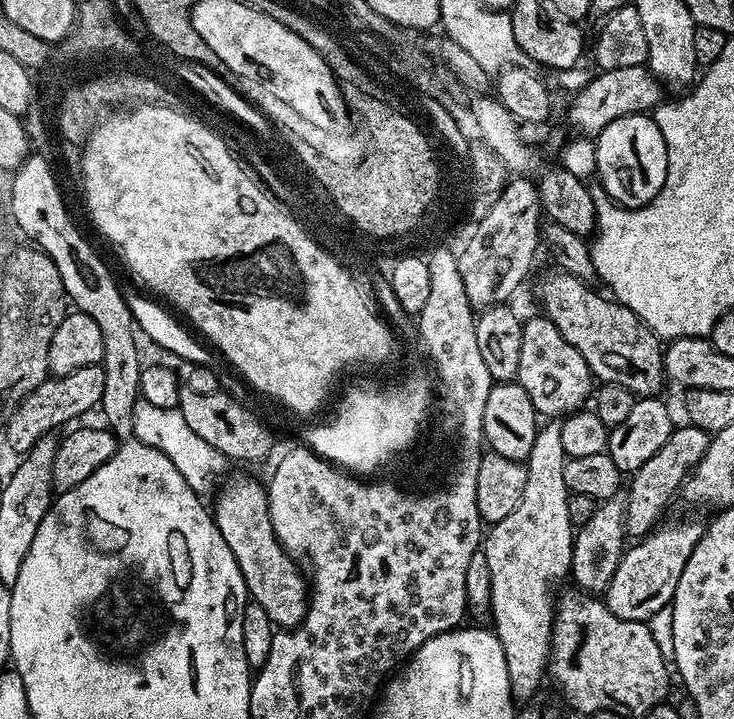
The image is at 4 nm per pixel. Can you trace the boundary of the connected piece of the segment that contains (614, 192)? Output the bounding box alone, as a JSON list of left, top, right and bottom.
[595,115,668,208]

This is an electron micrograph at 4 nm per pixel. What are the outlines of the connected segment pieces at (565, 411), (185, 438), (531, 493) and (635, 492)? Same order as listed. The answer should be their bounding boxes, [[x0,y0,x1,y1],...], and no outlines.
[[516,314,594,418],[134,398,226,494],[482,422,574,702],[624,423,710,538]]

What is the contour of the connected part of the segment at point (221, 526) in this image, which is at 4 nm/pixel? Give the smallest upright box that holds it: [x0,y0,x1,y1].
[214,476,310,629]

